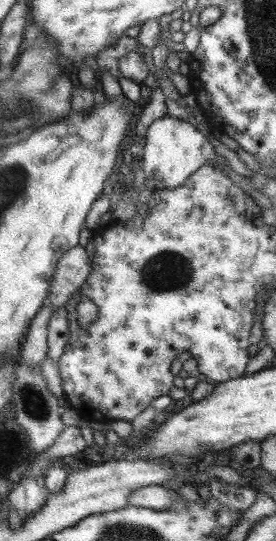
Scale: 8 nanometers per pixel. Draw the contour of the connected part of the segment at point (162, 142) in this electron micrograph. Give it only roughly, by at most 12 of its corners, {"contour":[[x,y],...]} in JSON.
{"contour":[[174,116],[144,136],[143,187],[178,187],[224,158]]}

